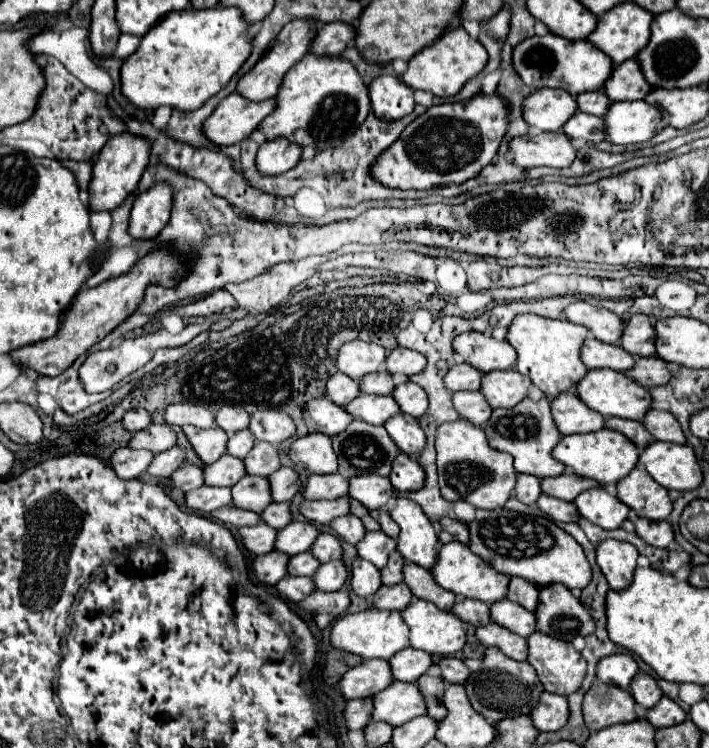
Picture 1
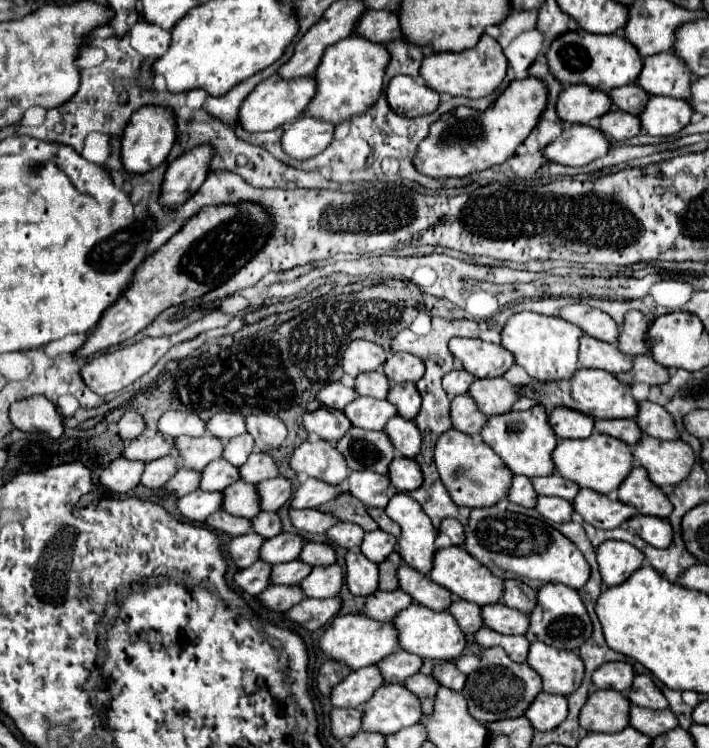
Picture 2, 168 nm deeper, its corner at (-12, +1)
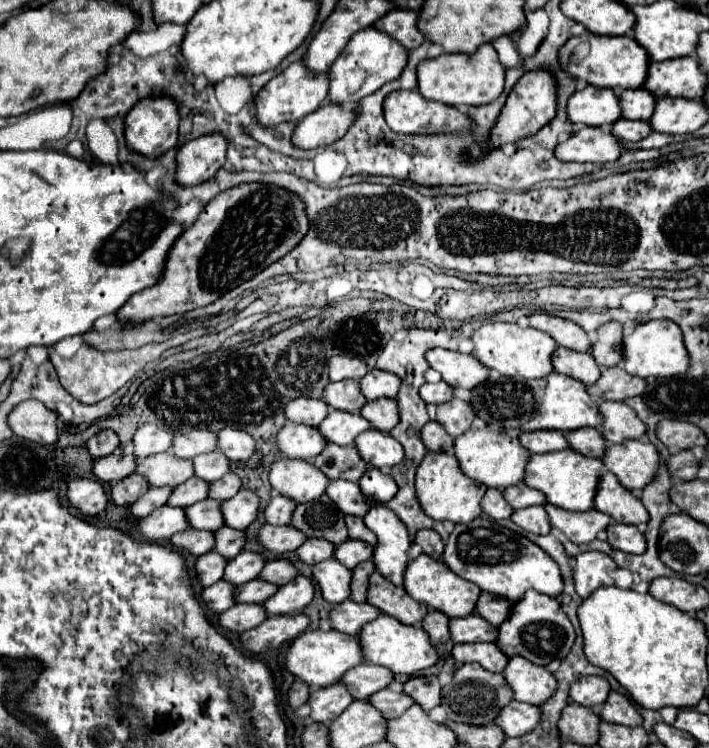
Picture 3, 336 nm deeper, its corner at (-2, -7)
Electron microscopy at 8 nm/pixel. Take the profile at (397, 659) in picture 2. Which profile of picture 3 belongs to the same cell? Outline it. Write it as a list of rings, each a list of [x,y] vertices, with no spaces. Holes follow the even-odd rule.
[[[360,664],[342,676],[342,682],[350,688],[354,698],[368,698],[374,692],[386,688],[394,680],[394,672],[376,664]]]

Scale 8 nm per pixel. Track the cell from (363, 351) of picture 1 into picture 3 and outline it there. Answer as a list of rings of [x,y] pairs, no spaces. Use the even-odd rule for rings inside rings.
[[[340,354],[340,356],[334,356],[334,358],[328,360],[330,382],[338,382],[338,380],[344,380],[344,378],[360,380],[366,372],[368,372],[366,362],[362,362],[360,358],[354,358],[354,356]]]

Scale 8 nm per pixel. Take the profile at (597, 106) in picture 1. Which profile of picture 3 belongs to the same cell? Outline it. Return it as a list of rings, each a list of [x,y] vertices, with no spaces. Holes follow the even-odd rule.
[[[634,88],[634,90],[622,90],[620,96],[620,108],[622,108],[622,118],[626,120],[648,120],[650,112],[654,112],[656,98],[650,96],[644,88]]]

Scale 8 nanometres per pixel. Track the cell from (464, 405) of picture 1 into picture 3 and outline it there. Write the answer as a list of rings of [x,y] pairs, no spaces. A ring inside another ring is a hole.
[[[430,420],[424,428],[422,428],[422,440],[426,444],[426,448],[432,450],[446,450],[448,454],[454,454],[454,438],[446,432],[446,428],[436,422]]]

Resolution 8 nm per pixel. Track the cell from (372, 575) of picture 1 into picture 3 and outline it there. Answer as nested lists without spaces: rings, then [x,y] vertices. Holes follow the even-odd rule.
[[[336,558],[324,560],[314,566],[314,580],[318,582],[326,602],[340,604],[350,598],[352,570],[340,564]]]

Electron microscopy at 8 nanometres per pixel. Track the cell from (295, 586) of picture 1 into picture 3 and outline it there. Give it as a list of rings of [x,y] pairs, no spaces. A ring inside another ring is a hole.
[[[234,604],[220,614],[220,624],[232,632],[246,632],[260,626],[268,618],[262,604]]]

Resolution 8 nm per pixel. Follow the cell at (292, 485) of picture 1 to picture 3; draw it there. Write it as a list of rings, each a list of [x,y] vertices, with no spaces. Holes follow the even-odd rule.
[[[248,488],[240,490],[234,498],[226,500],[222,504],[222,514],[224,514],[226,526],[238,528],[238,530],[248,528],[256,520],[258,510],[260,510],[260,498]]]

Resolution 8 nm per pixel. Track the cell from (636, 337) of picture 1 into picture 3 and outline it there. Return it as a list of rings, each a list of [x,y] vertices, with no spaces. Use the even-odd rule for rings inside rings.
[[[608,322],[598,328],[598,340],[592,346],[592,356],[602,368],[618,366],[622,362],[622,324]]]

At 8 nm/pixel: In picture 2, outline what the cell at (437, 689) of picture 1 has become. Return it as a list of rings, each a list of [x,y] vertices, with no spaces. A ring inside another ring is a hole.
[[[416,674],[416,676],[410,676],[408,682],[404,682],[404,686],[406,686],[414,696],[418,696],[422,714],[428,716],[428,714],[432,712],[432,702],[434,702],[434,694],[436,694],[436,690],[438,690],[438,682],[436,682],[432,676]]]

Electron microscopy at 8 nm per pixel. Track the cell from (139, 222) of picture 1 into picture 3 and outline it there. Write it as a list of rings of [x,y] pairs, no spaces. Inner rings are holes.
[[[210,134],[186,142],[176,154],[176,184],[198,186],[208,182],[218,168],[224,166],[226,138],[222,134]]]

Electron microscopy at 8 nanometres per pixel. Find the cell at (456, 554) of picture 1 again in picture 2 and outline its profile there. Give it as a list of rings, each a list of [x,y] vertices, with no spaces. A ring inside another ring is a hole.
[[[448,546],[448,548],[436,550],[432,572],[428,576],[430,576],[432,582],[444,586],[446,590],[450,590],[452,594],[456,594],[458,598],[474,602],[478,606],[496,604],[502,598],[502,594],[504,594],[504,584],[502,584],[504,580],[498,578],[498,576],[494,576],[492,572],[488,572],[488,568],[484,568],[464,548],[458,548],[458,546]]]

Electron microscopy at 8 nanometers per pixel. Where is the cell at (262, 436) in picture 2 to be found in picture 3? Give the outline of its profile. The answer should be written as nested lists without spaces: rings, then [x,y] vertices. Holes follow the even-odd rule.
[[[224,428],[218,432],[218,450],[232,462],[244,462],[256,452],[256,440],[244,430]]]

